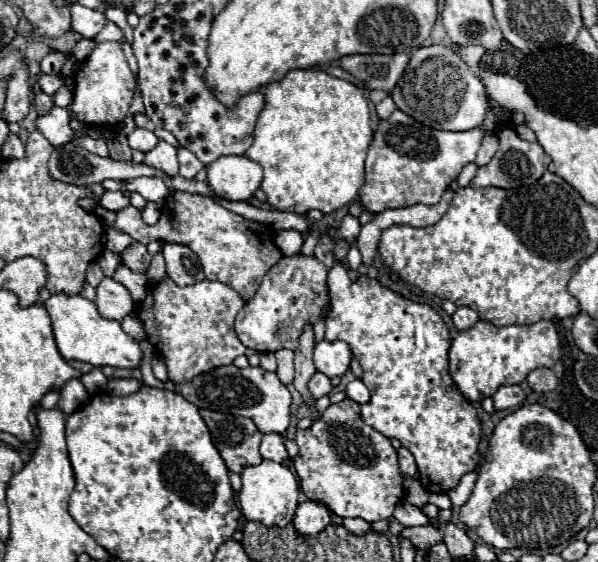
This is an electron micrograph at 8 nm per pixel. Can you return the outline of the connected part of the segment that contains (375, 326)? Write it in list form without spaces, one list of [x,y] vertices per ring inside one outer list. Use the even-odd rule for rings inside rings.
[[[335,263],[329,271],[327,285],[331,297],[331,311],[325,323],[325,337],[327,341],[345,341],[351,347],[353,355],[363,367],[361,381],[371,391],[369,403],[361,405],[363,421],[385,437],[399,439],[401,445],[413,453],[419,467],[419,481],[429,493],[447,493],[459,483],[465,473],[477,467],[477,447],[481,441],[481,425],[477,419],[477,411],[461,395],[453,377],[449,375],[447,353],[451,345],[451,335],[447,325],[429,305],[407,301],[369,277],[351,281],[345,265],[341,263]]]

